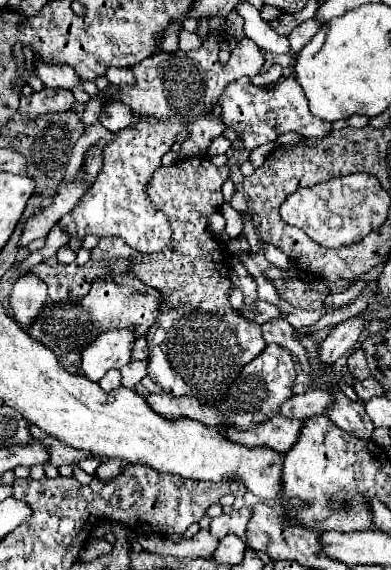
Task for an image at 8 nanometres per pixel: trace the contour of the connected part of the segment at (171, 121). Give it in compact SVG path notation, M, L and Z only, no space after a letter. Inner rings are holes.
M249 38L241 40L231 52L227 64L219 62L217 42L205 40L199 50L175 50L175 52L157 52L137 66L129 66L135 76L135 84L109 84L107 90L101 90L93 96L81 116L83 126L99 122L105 102L123 102L133 110L137 122L125 130L115 132L113 140L103 146L103 168L97 174L95 182L83 194L79 204L57 222L71 238L93 236L121 236L133 250L141 254L159 252L171 238L171 228L163 212L155 210L145 194L145 186L161 166L161 156L171 150L173 142L181 132L187 130L193 118L211 112L217 106L219 96L223 94L229 82L235 82L241 76L257 76L263 66L263 56L257 44Z

